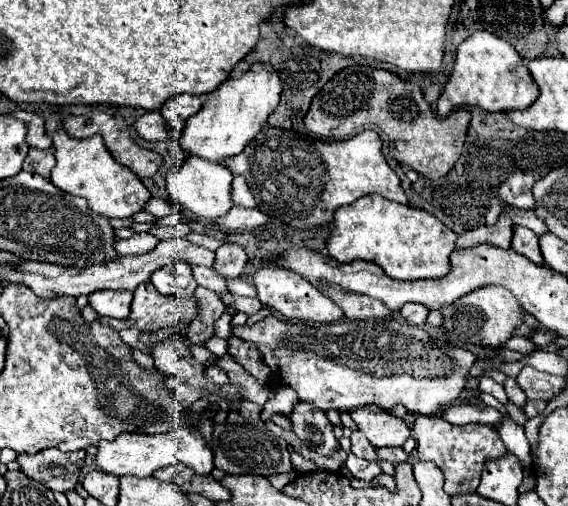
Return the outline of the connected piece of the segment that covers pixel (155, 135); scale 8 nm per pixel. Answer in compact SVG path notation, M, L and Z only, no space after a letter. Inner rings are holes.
M146 112L142 114L136 122L134 128L138 136L144 140L166 140L168 138L168 128L160 116L160 112Z

